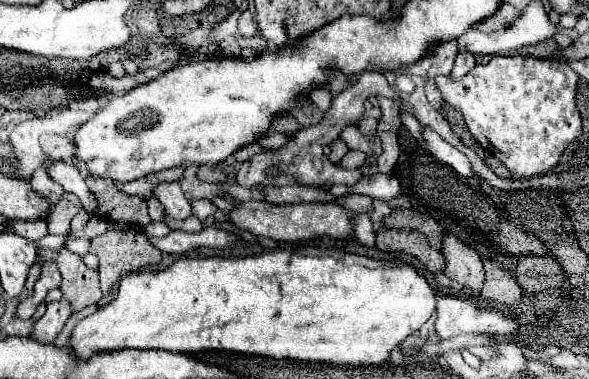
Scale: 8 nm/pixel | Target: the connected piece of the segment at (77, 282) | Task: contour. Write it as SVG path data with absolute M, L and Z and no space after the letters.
M67 248L59 250L39 250L43 260L55 260L63 282L61 282L61 292L65 300L69 300L73 312L79 312L91 304L97 304L101 300L101 290L99 290L99 276L95 270L87 268L83 258L69 252Z

